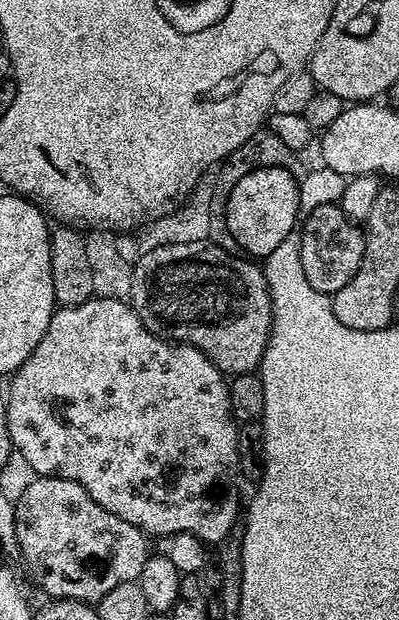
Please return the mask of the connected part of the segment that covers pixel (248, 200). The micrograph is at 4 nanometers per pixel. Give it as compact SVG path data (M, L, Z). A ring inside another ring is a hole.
M260 168L259 170L251 170L251 174L247 174L243 178L239 178L239 182L235 182L228 189L227 195L229 201L227 202L227 206L225 207L225 218L224 220L227 222L227 230L231 234L231 238L235 238L235 242L237 243L238 249L244 253L246 257L249 258L264 258L272 254L276 248L282 247L286 242L285 239L288 238L289 235L294 235L295 229L299 224L299 216L297 220L297 211L301 208L301 196L303 197L302 189L299 187L299 180L296 180L293 177L294 173L290 171L288 168Z

